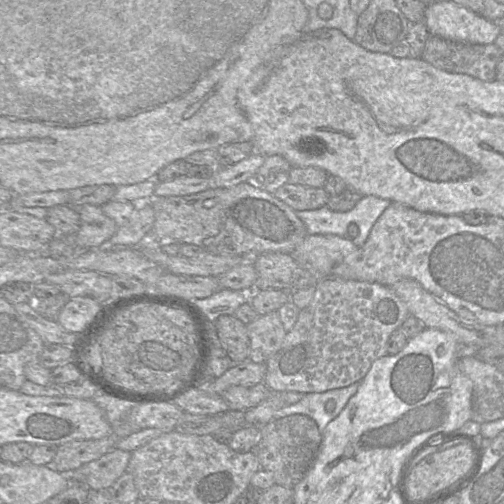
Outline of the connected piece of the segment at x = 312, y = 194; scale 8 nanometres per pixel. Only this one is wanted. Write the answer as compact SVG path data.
M286 183L273 196L295 211L314 210L327 205L329 195L324 188Z

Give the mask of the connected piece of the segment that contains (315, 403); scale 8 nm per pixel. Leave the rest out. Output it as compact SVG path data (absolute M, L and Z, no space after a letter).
M359 382L325 392L307 393L298 402L277 410L272 420L292 414L302 414L313 419L322 434L327 424L338 416L349 399L357 392Z

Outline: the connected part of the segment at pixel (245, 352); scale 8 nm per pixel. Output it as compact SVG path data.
M221 315L213 323L228 357L235 364L247 361L250 350L247 325L233 315Z

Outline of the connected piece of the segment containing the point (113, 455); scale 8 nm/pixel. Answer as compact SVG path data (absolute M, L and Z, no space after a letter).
M113 448L99 459L66 475L70 480L85 484L91 491L108 491L126 472L130 458L130 452Z

